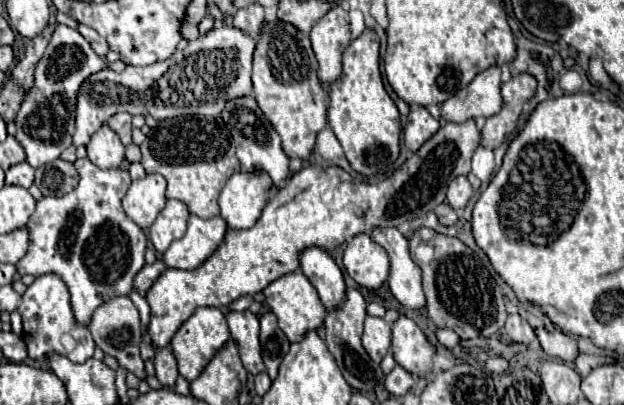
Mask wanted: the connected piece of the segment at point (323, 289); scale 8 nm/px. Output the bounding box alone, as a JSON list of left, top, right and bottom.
[300,246,346,310]

